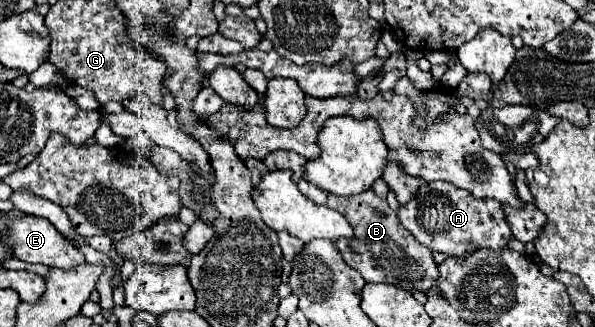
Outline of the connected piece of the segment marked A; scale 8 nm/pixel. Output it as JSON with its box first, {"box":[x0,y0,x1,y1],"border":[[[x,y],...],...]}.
{"box":[397,180,513,256],"border":[[[439,180],[419,188],[413,200],[399,208],[397,218],[415,236],[415,240],[429,250],[443,252],[447,256],[463,256],[479,248],[501,250],[507,246],[507,240],[513,238],[503,206],[497,200],[477,200],[469,196],[469,192]]]}

